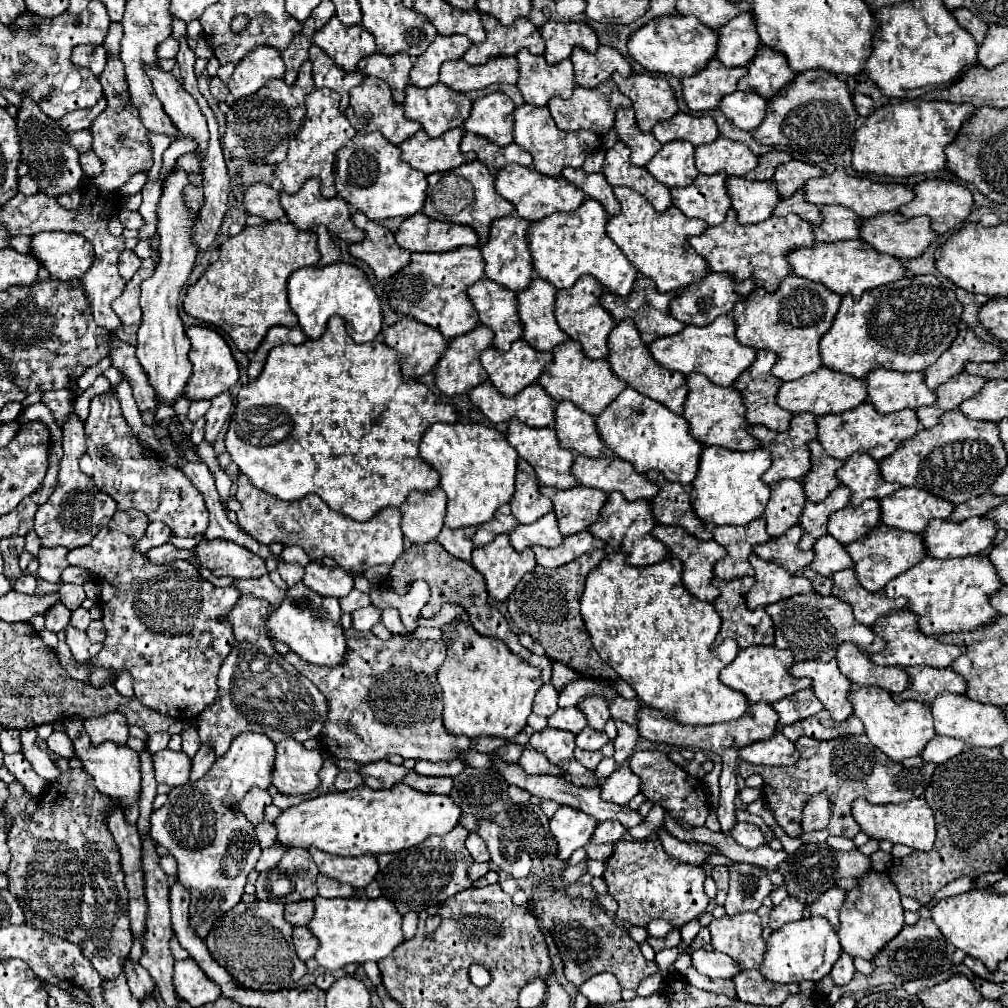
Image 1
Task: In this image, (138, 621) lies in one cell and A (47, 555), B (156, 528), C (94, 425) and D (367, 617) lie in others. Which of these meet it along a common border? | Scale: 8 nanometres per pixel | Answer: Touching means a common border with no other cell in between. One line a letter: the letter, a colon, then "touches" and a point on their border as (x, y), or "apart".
A: touches (66, 558)
B: touches (139, 539)
C: touches (135, 510)
D: apart

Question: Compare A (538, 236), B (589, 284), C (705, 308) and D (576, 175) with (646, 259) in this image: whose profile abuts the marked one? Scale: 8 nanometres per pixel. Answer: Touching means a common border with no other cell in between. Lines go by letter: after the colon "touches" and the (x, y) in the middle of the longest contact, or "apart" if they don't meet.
A: touches (619, 248)
B: apart
C: touches (693, 283)
D: touches (617, 202)

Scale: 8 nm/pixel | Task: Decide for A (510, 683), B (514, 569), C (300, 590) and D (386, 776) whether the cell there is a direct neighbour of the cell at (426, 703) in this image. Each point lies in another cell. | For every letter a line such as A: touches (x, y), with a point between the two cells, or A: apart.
A: touches (442, 700)
B: apart
C: touches (324, 665)
D: touches (374, 761)

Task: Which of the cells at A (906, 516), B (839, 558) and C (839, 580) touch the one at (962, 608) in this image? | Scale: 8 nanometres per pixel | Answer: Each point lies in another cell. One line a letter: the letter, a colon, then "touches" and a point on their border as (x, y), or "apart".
A: apart
B: apart
C: touches (896, 597)

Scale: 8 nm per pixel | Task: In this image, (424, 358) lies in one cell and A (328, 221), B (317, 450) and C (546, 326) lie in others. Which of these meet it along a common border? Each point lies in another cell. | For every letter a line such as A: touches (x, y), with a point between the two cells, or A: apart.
A: apart
B: touches (399, 361)
C: apart

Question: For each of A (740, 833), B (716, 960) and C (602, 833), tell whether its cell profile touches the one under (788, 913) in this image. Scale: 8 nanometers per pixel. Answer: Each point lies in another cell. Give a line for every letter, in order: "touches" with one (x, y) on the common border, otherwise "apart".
A: apart
B: apart
C: apart

